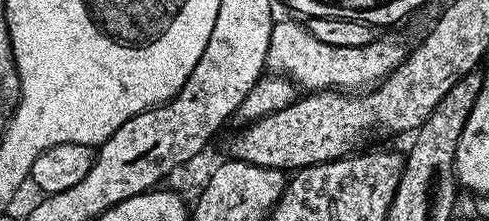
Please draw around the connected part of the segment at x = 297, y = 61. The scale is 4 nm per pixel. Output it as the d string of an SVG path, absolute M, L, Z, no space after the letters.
M276 21L273 36L269 40L267 70L278 72L291 79L296 87L307 92L316 90L342 90L359 92L374 87L388 78L404 60L409 46L395 38L376 37L375 41L361 48L333 48L308 32L306 25L299 22Z

